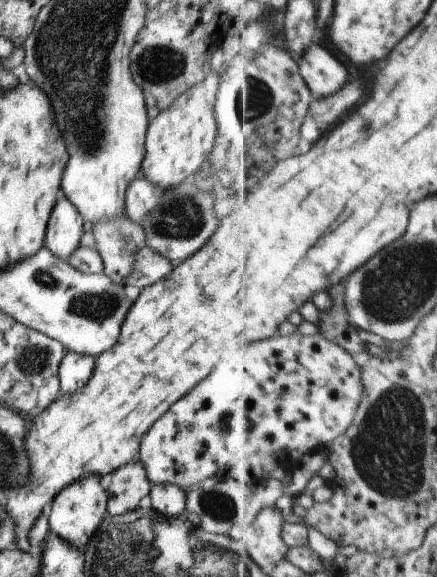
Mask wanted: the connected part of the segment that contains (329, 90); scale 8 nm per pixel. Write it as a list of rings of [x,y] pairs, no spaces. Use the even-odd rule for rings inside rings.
[[[315,43],[311,50],[305,52],[303,56],[299,56],[299,63],[301,64],[303,78],[310,84],[310,90],[319,94],[320,98],[338,94],[343,86],[348,84],[347,78],[351,76],[351,72],[347,74],[347,66],[329,48],[325,48],[319,43]]]

